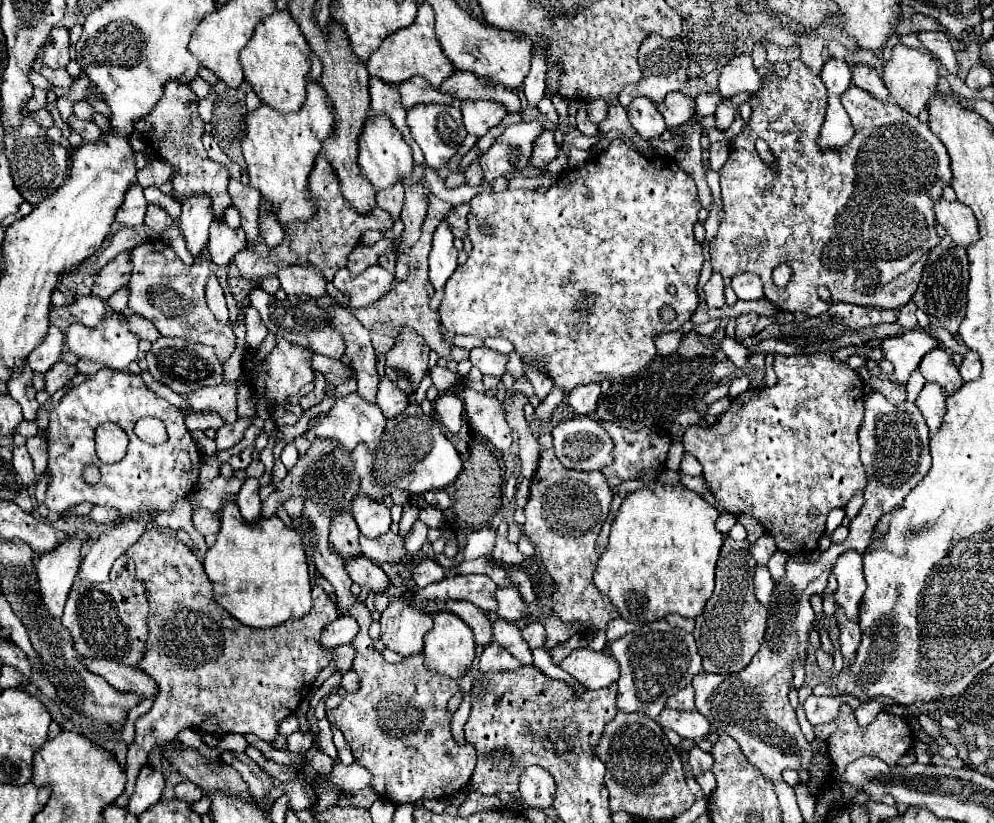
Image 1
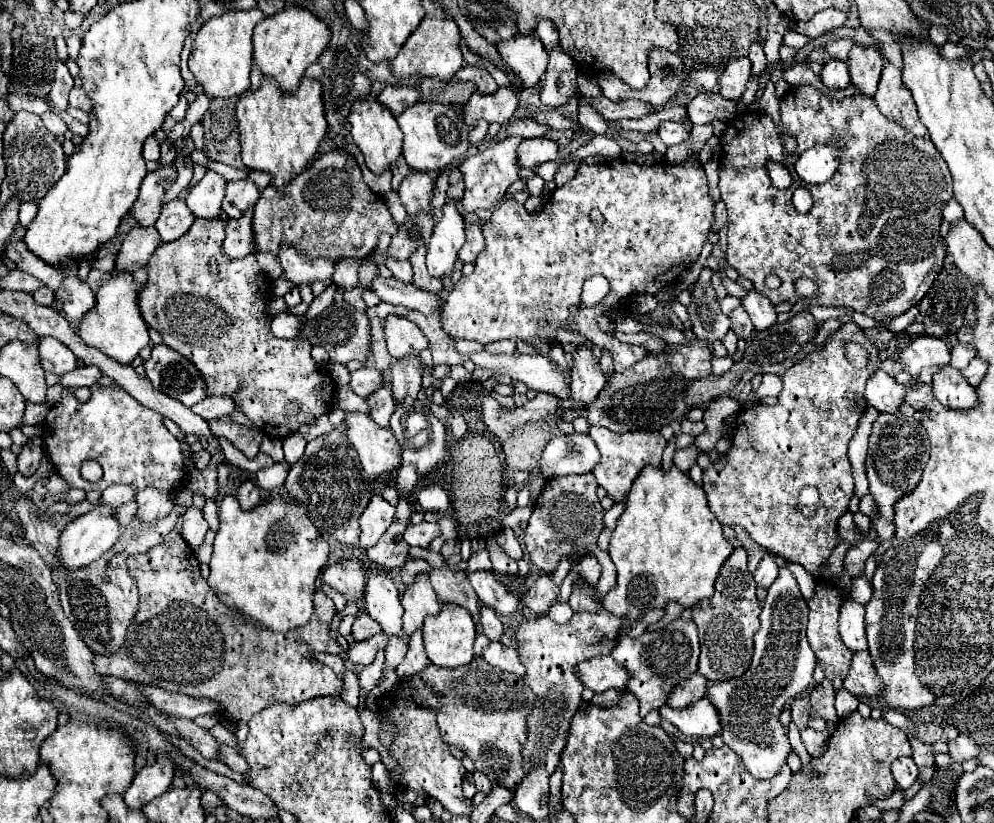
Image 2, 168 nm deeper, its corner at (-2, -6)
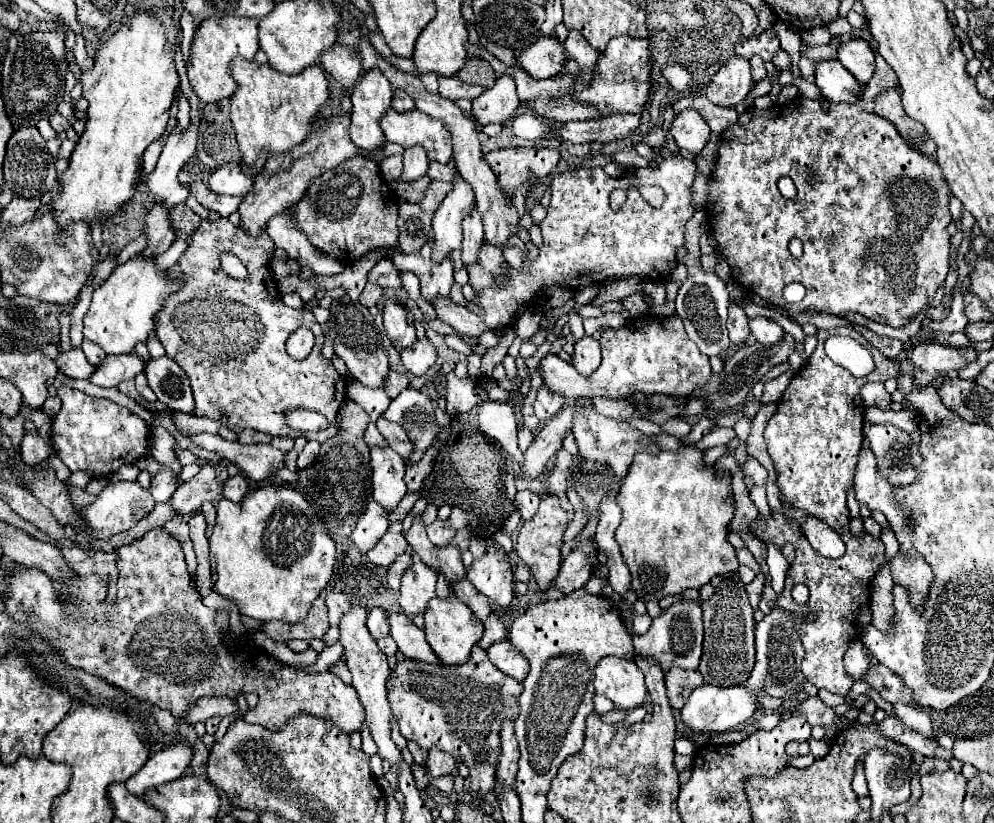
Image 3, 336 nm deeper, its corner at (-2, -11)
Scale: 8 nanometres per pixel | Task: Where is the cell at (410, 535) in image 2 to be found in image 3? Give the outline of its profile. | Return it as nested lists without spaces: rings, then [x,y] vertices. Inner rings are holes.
[[[435,520],[431,526],[427,526],[427,536],[437,546],[449,546],[455,536],[455,530],[451,528],[449,520]]]

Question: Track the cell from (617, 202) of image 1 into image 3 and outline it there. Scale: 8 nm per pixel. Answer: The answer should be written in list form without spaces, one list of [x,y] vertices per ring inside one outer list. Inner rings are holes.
[[[681,154],[665,158],[659,168],[635,168],[627,172],[623,178],[611,178],[603,172],[603,168],[581,168],[581,170],[567,170],[553,178],[553,200],[551,208],[547,210],[547,218],[541,224],[543,232],[543,248],[535,262],[525,260],[525,268],[521,272],[509,270],[499,282],[499,286],[491,290],[479,292],[477,306],[483,308],[483,322],[487,330],[503,330],[511,326],[519,316],[521,310],[533,306],[533,300],[543,296],[543,286],[589,286],[593,280],[601,278],[621,278],[621,276],[643,276],[643,278],[665,278],[665,274],[673,272],[677,266],[675,250],[685,244],[685,224],[693,216],[691,206],[691,184],[695,180],[695,162],[683,158]],[[639,186],[661,186],[665,190],[665,204],[661,208],[649,206],[639,192]],[[615,188],[627,190],[627,200],[619,210],[613,210],[609,204],[609,194]]]

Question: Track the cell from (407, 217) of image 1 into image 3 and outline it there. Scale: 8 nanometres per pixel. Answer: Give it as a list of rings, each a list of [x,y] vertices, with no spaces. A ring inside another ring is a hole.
[[[421,146],[407,148],[403,158],[405,158],[405,170],[403,170],[401,178],[399,178],[401,182],[411,182],[411,180],[417,180],[417,178],[425,176],[429,158],[427,158],[427,152]]]

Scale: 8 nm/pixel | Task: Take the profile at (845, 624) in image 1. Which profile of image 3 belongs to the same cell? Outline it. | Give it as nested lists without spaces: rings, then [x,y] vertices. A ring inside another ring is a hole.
[[[879,664],[879,666],[871,666],[869,674],[867,674],[867,682],[891,704],[909,704],[909,706],[919,706],[913,700],[913,692],[911,688],[907,688],[907,684],[895,676],[895,672],[891,672],[887,666]]]

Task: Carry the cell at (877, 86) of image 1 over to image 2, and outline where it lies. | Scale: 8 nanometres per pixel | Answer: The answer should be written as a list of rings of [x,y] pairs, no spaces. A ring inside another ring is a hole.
[[[855,45],[849,53],[847,65],[851,73],[851,83],[859,89],[859,93],[873,97],[881,77],[881,69],[885,67],[885,61],[879,51],[873,47]]]

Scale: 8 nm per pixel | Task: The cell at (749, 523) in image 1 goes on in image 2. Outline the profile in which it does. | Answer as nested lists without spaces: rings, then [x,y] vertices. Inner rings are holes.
[[[735,529],[735,535],[737,535],[737,539],[741,541],[741,545],[747,549],[747,555],[749,555],[749,571],[753,573],[753,571],[757,569],[761,557],[763,557],[763,553],[765,553],[765,547],[757,545],[745,529]]]

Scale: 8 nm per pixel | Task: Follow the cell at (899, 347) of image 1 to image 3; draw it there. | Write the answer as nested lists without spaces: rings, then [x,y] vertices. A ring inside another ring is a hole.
[[[935,342],[913,348],[911,362],[913,362],[913,370],[915,370],[915,384],[921,388],[929,386],[937,378],[937,374],[961,370],[967,364],[977,360],[975,348],[965,346],[963,350],[965,350],[965,356],[951,346],[941,346]]]

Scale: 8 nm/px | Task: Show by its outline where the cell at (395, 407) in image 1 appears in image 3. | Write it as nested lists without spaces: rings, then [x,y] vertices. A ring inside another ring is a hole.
[[[427,338],[415,340],[415,344],[401,350],[401,360],[413,376],[421,376],[435,364],[437,350]]]

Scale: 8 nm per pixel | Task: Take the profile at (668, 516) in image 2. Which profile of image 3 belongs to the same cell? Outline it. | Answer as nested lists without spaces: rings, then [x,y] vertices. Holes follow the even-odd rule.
[[[681,442],[677,452],[639,452],[619,488],[617,504],[623,518],[617,528],[617,542],[631,570],[633,590],[645,602],[657,600],[657,588],[661,596],[681,596],[689,588],[701,588],[719,572],[733,572],[739,568],[735,548],[727,540],[727,528],[735,512],[731,474],[725,472],[719,476],[715,466],[703,464],[703,454],[703,450],[685,442]]]

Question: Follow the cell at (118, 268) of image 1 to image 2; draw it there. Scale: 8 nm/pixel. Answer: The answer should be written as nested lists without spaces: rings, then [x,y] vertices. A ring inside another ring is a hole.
[[[133,227],[131,233],[121,243],[117,263],[115,263],[115,273],[121,273],[121,271],[133,273],[135,269],[145,267],[149,261],[149,255],[155,251],[159,243],[161,239],[155,227]]]

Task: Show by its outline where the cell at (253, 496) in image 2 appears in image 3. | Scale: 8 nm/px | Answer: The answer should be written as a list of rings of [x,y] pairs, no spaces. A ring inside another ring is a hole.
[[[235,474],[235,476],[229,476],[223,482],[223,492],[221,494],[227,500],[239,502],[247,492],[249,492],[249,482],[243,478],[243,474]]]

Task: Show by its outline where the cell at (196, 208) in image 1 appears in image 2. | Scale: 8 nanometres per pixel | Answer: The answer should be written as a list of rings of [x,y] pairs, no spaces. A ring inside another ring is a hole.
[[[207,171],[205,177],[191,187],[189,197],[185,199],[189,211],[197,219],[217,219],[221,213],[221,199],[225,191],[225,179],[215,171]]]

